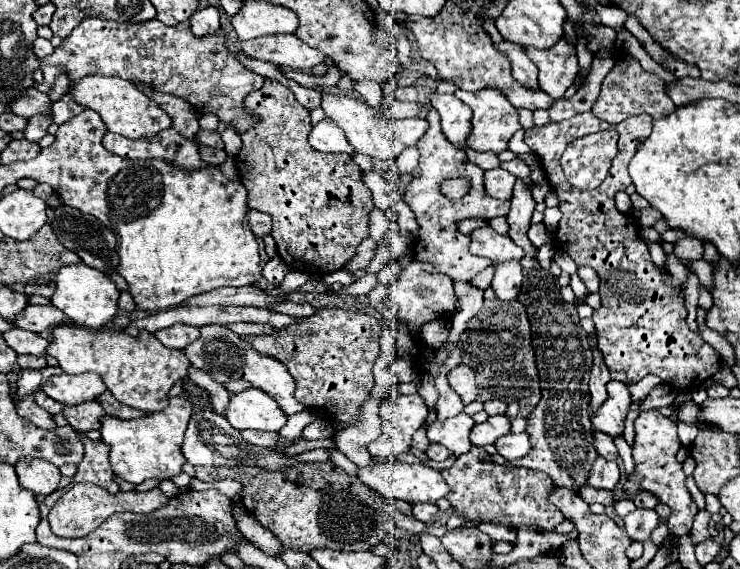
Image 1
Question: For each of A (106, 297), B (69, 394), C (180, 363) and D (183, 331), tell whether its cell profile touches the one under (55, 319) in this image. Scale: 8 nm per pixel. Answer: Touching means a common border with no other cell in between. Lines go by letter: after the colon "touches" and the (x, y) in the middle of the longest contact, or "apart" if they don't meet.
A: touches (62, 312)
B: apart
C: touches (61, 324)
D: apart

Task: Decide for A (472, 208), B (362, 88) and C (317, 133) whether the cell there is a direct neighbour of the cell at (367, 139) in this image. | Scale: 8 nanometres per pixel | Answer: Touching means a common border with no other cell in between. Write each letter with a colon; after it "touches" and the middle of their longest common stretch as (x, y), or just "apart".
A: touches (424, 133)
B: touches (367, 103)
C: touches (342, 132)

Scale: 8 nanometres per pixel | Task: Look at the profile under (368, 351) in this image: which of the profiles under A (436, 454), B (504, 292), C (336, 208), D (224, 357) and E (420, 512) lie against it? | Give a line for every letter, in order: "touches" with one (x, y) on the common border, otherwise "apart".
A: apart
B: apart
C: apart
D: touches (282, 364)
E: apart

